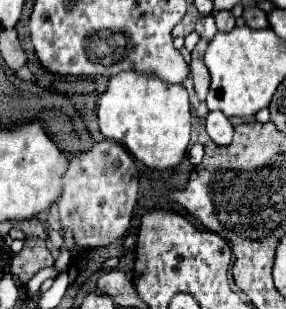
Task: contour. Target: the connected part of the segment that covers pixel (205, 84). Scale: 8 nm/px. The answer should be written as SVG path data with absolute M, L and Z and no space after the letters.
M200 39L200 41L196 43L196 47L192 49L192 61L190 61L194 87L196 87L196 93L198 93L200 99L206 99L206 93L208 93L208 87L210 87L210 73L208 73L208 67L204 65L206 45L208 45L208 41Z

